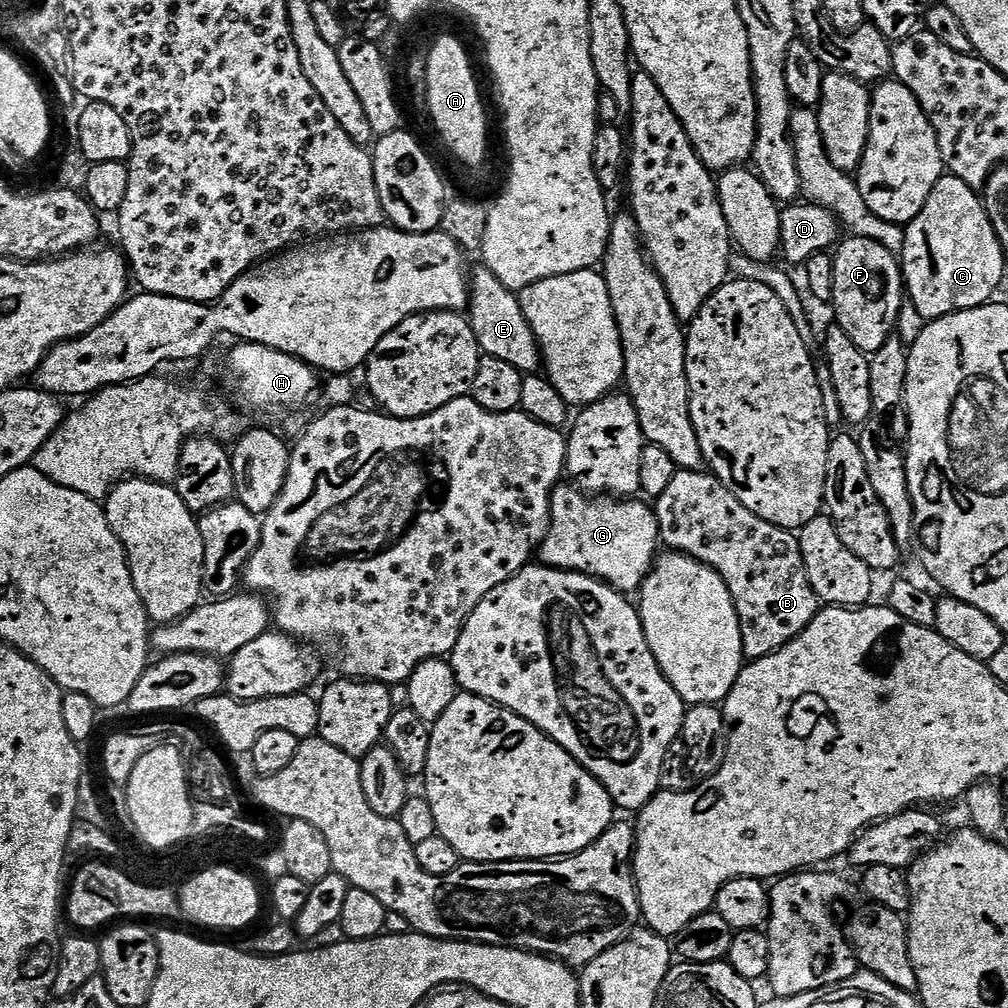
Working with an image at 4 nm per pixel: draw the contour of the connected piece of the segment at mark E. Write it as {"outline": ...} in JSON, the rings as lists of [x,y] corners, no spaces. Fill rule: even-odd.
{"outline":[[[483,266],[473,267],[470,272],[470,303],[466,315],[474,330],[474,338],[478,338],[481,353],[494,358],[502,358],[502,362],[510,362],[510,366],[525,374],[536,374],[542,368],[542,353],[532,333],[526,314],[522,314],[520,297],[511,292],[490,269]]]}

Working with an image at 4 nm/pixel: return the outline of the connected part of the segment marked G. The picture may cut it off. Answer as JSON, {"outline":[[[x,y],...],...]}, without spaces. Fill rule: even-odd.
{"outline":[[[557,486],[552,492],[552,524],[538,548],[539,563],[567,572],[585,572],[625,594],[639,593],[662,544],[655,511],[640,498],[596,499],[575,486],[564,487]]]}

